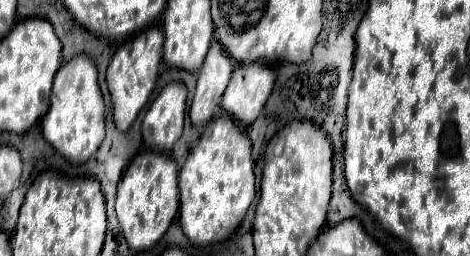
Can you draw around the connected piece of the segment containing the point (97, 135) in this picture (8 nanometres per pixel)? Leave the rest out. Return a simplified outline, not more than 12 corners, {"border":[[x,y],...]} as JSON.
{"border":[[64,63],[42,137],[70,163],[104,141],[98,69]]}

